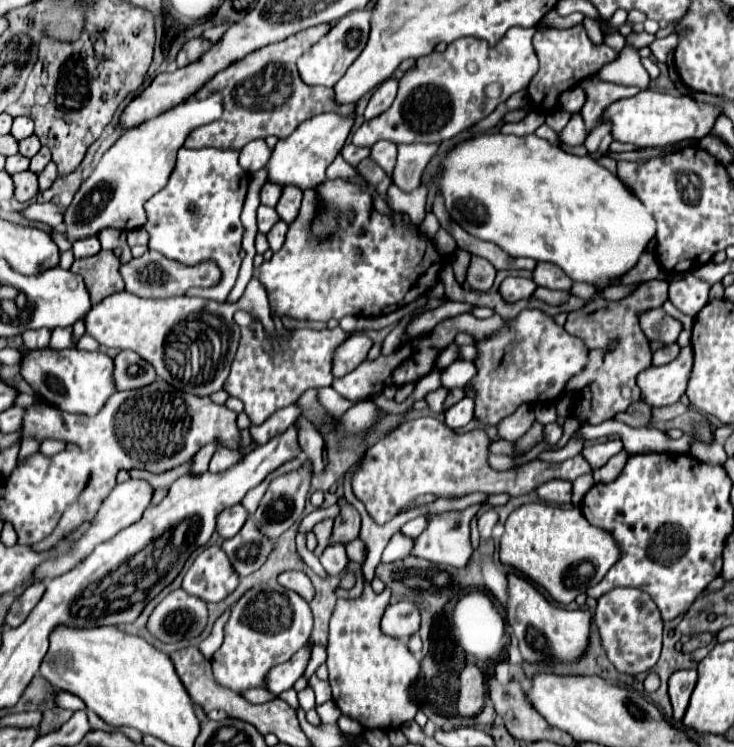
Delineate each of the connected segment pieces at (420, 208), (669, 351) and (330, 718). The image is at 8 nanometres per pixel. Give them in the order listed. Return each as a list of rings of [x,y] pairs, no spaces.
[[[395,184],[388,191],[388,205],[394,212],[406,212],[411,220],[420,225],[426,216],[426,200],[428,188],[421,185],[411,193],[404,193]]]
[[[669,344],[669,346],[663,346],[659,348],[655,354],[653,354],[653,366],[661,366],[661,364],[669,364],[671,360],[677,358],[679,354],[679,346],[677,344]]]
[[[325,702],[325,704],[317,706],[317,714],[319,714],[321,722],[325,722],[325,724],[337,724],[337,718],[341,716],[335,702]]]

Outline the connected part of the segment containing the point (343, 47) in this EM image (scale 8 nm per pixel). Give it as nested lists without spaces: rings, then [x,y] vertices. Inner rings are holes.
[[[355,10],[347,16],[343,16],[337,24],[333,24],[333,30],[321,38],[321,42],[317,42],[313,48],[309,48],[297,68],[301,78],[307,84],[321,84],[321,86],[335,86],[339,82],[339,78],[347,72],[347,68],[357,60],[357,56],[363,52],[367,38],[369,38],[369,10]]]

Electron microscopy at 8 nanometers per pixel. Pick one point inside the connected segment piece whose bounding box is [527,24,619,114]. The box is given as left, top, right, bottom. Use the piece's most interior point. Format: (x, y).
(567, 56)

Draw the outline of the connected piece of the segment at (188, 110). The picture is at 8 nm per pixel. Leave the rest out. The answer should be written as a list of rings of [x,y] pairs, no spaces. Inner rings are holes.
[[[211,92],[207,98],[199,100],[195,96],[185,102],[165,110],[163,114],[145,120],[129,130],[125,130],[115,144],[99,158],[91,176],[77,190],[71,206],[65,212],[65,230],[69,240],[89,238],[99,234],[103,228],[135,230],[147,222],[145,202],[167,186],[171,172],[175,170],[177,150],[183,146],[187,136],[213,120],[223,112],[221,92]]]

